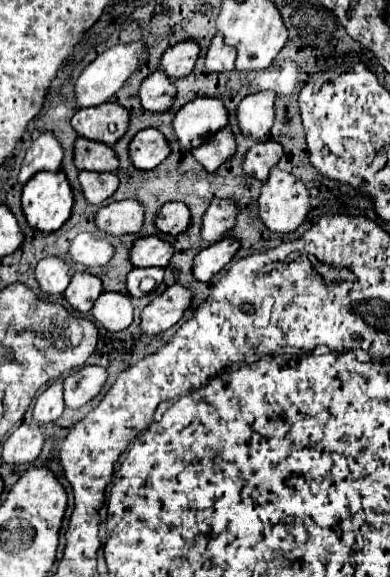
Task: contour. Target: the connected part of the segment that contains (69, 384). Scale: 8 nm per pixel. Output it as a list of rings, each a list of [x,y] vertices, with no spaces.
[[[84,366],[64,378],[64,404],[66,408],[80,408],[90,402],[106,382],[102,366]]]

